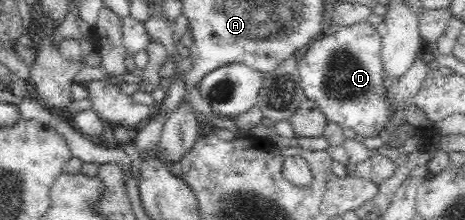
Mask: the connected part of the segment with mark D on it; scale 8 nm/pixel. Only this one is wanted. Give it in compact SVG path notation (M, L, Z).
M367 20L345 27L338 26L307 46L297 59L299 75L307 98L312 99L329 121L335 121L342 128L355 131L357 137L380 135L387 117L391 115L391 104L387 102L387 83L382 67L382 37Z

